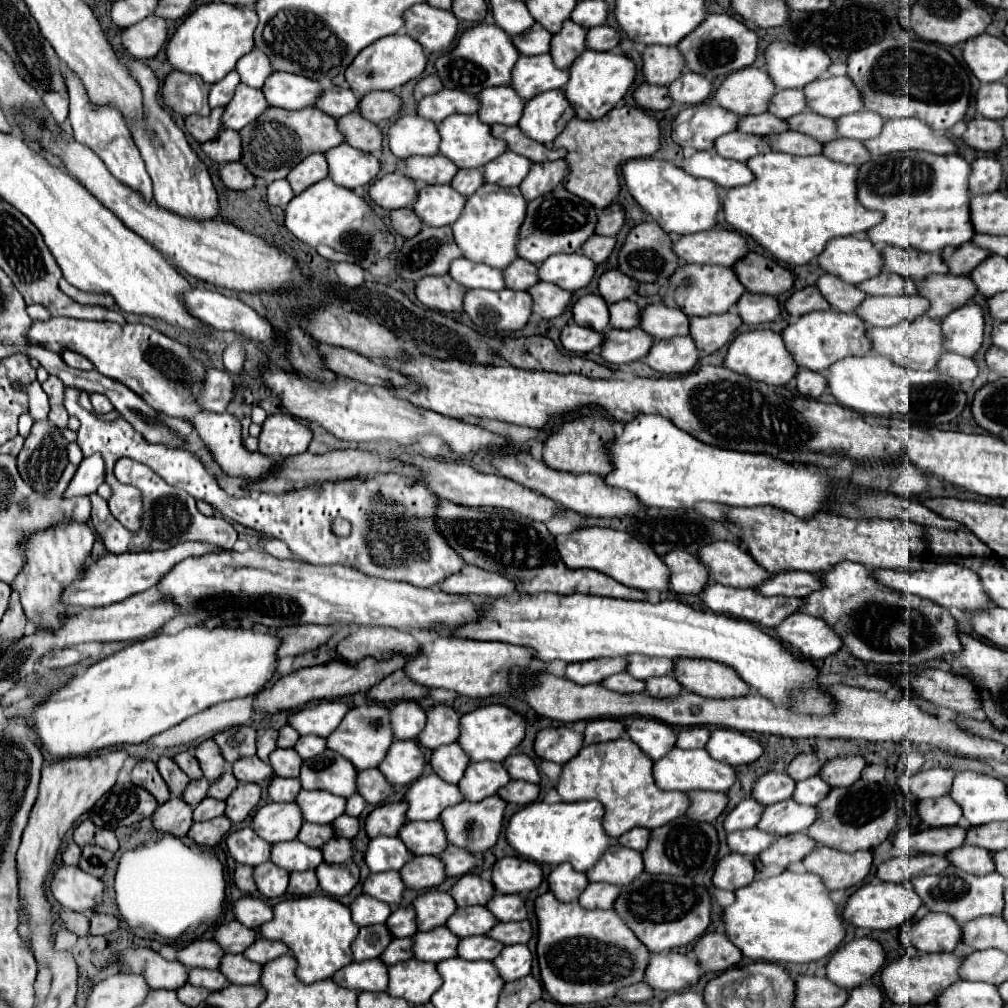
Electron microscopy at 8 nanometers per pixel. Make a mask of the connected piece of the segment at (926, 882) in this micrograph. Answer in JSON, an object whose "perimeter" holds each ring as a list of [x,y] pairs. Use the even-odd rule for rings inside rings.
{"perimeter":[[[949,865],[943,873],[917,877],[913,881],[917,895],[921,897],[923,905],[929,911],[943,911],[951,915],[959,925],[981,915],[999,915],[1003,911],[1003,885],[1005,885],[1005,879],[995,871],[975,877],[975,875],[967,875],[961,869],[955,869],[953,865]]]}

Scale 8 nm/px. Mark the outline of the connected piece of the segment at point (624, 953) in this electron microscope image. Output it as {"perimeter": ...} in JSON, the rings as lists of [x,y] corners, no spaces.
{"perimeter":[[[543,893],[535,899],[537,915],[537,959],[541,981],[553,1001],[561,1005],[595,1003],[609,997],[627,985],[643,981],[649,961],[647,947],[615,917],[615,911],[589,911],[575,903],[561,903],[553,893]]]}

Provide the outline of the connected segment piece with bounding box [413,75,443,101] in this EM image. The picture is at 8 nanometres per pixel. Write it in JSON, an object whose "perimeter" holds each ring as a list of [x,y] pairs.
{"perimeter":[[[429,75],[429,77],[419,79],[419,83],[417,83],[417,85],[415,85],[415,89],[413,89],[413,97],[419,101],[419,99],[423,99],[425,95],[435,93],[435,91],[441,91],[441,89],[443,89],[443,85],[441,85],[439,77]]]}

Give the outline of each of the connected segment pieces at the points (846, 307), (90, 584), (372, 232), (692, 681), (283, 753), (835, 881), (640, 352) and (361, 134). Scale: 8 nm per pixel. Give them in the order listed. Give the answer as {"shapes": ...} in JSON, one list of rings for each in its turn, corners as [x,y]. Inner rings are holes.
{"shapes":[[[[821,275],[815,281],[815,287],[823,293],[823,297],[829,301],[833,311],[839,313],[853,313],[853,309],[867,297],[863,291],[859,291],[855,285],[839,281],[835,275]]],[[[179,541],[179,545],[165,549],[165,551],[139,551],[139,553],[107,553],[101,559],[97,559],[95,563],[85,567],[83,577],[79,577],[79,581],[71,583],[71,587],[67,587],[63,591],[61,601],[65,605],[77,607],[77,609],[85,609],[85,607],[107,607],[111,603],[119,603],[135,593],[141,593],[149,587],[155,587],[165,573],[169,573],[171,567],[175,567],[177,563],[181,563],[187,557],[199,557],[199,555],[207,555],[207,553],[221,553],[223,547],[217,545],[207,545],[207,543],[199,543],[199,541]]],[[[329,177],[311,185],[309,189],[305,189],[301,195],[293,197],[285,209],[285,227],[303,243],[307,243],[309,247],[313,247],[321,257],[329,259],[329,261],[349,261],[349,263],[357,263],[363,269],[367,269],[371,263],[375,263],[377,259],[385,259],[393,253],[395,247],[395,237],[393,233],[387,229],[387,225],[375,215],[375,211],[369,207],[369,203],[363,201],[363,197],[355,195],[351,189],[343,189],[339,185],[335,185]]],[[[679,659],[675,661],[673,675],[683,689],[705,699],[735,699],[745,697],[751,691],[751,687],[739,679],[731,667],[719,665],[717,661]]],[[[275,749],[269,755],[269,765],[277,777],[299,777],[303,759],[293,749]]],[[[817,847],[803,859],[805,869],[819,875],[827,889],[849,889],[861,883],[869,875],[871,863],[871,851],[843,853],[827,847]]],[[[639,327],[629,331],[609,329],[601,343],[601,357],[613,365],[631,363],[643,359],[653,345],[653,337],[647,337]]],[[[357,111],[347,113],[337,119],[339,131],[345,135],[345,143],[349,143],[355,149],[361,149],[365,153],[379,155],[381,153],[381,131],[375,123],[365,121]]]]}

